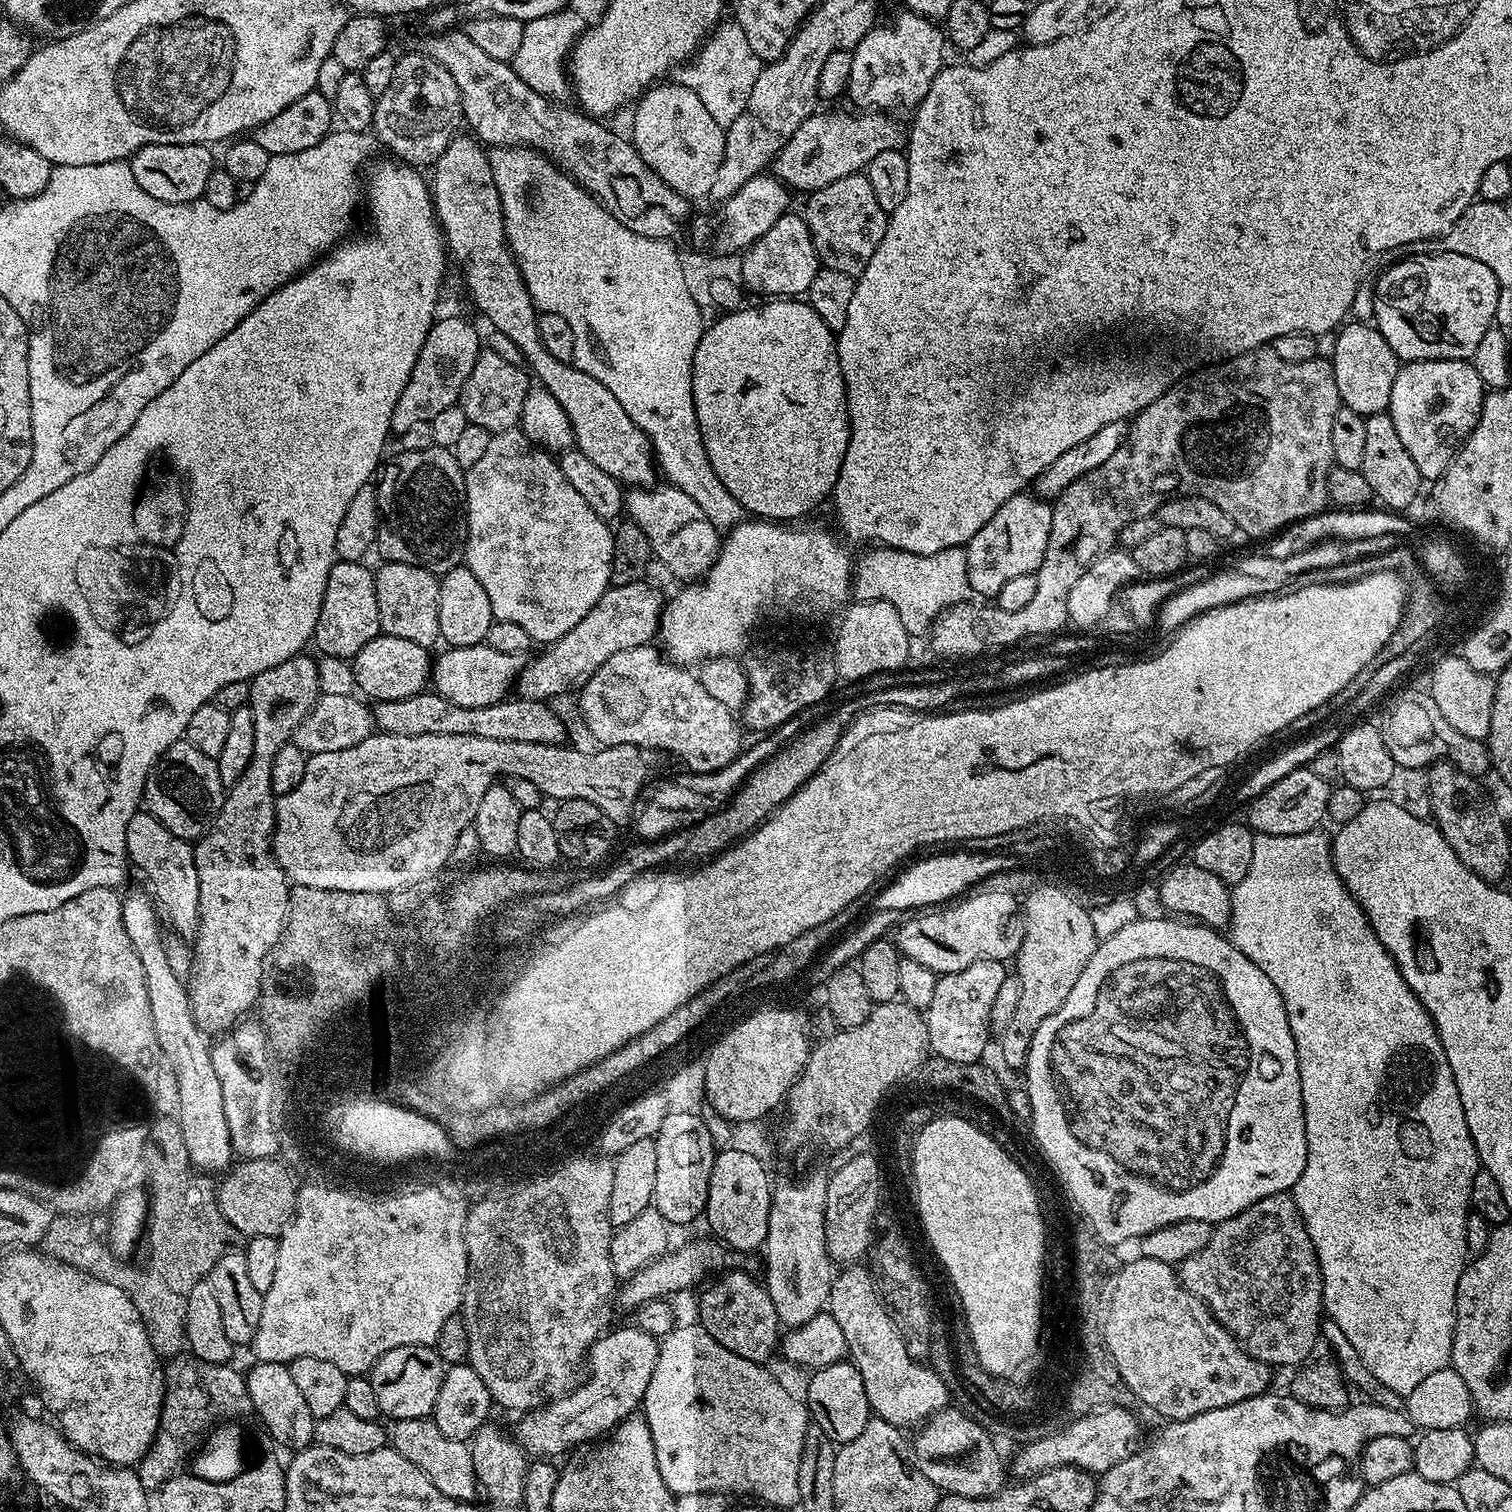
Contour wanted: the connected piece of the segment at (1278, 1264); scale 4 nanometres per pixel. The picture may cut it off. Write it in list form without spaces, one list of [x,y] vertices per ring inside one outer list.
[[[1279,1192],[1273,1196],[1262,1198],[1258,1202],[1251,1204],[1246,1210],[1234,1214],[1234,1218],[1224,1220],[1221,1224],[1215,1225],[1210,1242],[1206,1242],[1206,1246],[1202,1246],[1202,1250],[1198,1250],[1198,1254],[1190,1254],[1190,1258],[1182,1261],[1178,1266],[1178,1275],[1184,1288],[1190,1290],[1190,1294],[1197,1296],[1216,1315],[1216,1319],[1219,1320],[1221,1326],[1231,1332],[1244,1345],[1244,1349],[1250,1355],[1261,1360],[1263,1364],[1269,1366],[1296,1364],[1295,1366],[1300,1366],[1311,1357],[1308,1355],[1315,1350],[1316,1339],[1320,1336],[1320,1316],[1322,1320],[1322,1313],[1324,1312],[1324,1279],[1318,1262],[1318,1254],[1314,1250],[1314,1242],[1310,1242],[1310,1234],[1302,1222],[1302,1214],[1289,1193]]]

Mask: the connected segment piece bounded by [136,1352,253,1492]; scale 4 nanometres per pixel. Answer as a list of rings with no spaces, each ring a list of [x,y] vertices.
[[[189,1352],[178,1354],[165,1363],[159,1426],[147,1453],[136,1466],[144,1489],[157,1491],[165,1481],[179,1475],[212,1427],[223,1422],[238,1422],[240,1418],[253,1415],[245,1375],[232,1367],[230,1364],[205,1362]]]

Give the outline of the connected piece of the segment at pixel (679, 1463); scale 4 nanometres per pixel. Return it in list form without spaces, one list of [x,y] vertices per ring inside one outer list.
[[[699,1322],[681,1323],[667,1332],[659,1341],[658,1362],[654,1366],[654,1374],[650,1374],[650,1386],[646,1386],[642,1415],[653,1435],[654,1453],[657,1454],[658,1471],[662,1481],[675,1497],[699,1492],[720,1494],[724,1492],[745,1492],[748,1498],[755,1498],[761,1505],[773,1504],[776,1508],[795,1509],[800,1503],[798,1494],[798,1462],[802,1462],[802,1442],[806,1438],[806,1430],[810,1423],[807,1403],[800,1400],[768,1369],[764,1364],[755,1364],[722,1346]]]

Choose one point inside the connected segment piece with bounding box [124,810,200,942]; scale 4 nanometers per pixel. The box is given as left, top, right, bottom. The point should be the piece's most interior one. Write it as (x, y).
(169, 863)

